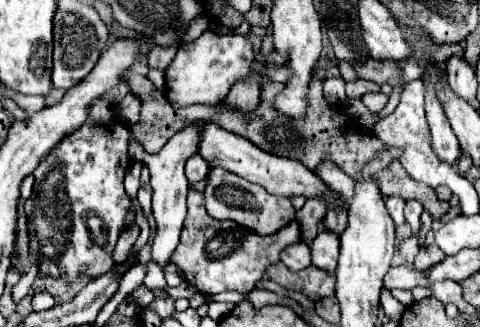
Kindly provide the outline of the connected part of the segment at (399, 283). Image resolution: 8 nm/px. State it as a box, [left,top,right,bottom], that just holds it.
[385,266,427,290]

